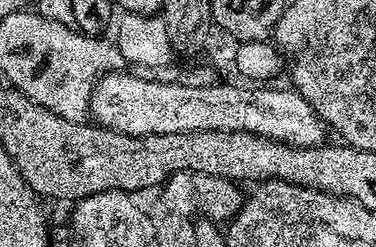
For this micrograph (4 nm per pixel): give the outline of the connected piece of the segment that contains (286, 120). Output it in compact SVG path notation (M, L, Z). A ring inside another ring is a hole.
M127 70L110 71L106 75L102 75L100 80L96 82L96 88L92 91L92 105L90 115L99 126L117 131L123 135L165 135L166 133L186 133L187 131L245 131L246 133L254 133L260 135L263 139L273 139L279 143L289 143L292 147L319 147L325 142L324 131L326 132L326 124L320 120L318 113L314 113L314 109L305 99L294 89L288 91L279 91L278 88L272 87L276 85L244 85L248 87L235 87L232 83L215 82L211 86L192 87L188 81L182 83L159 83L156 79L143 79L143 74L132 73L136 75L127 75Z

